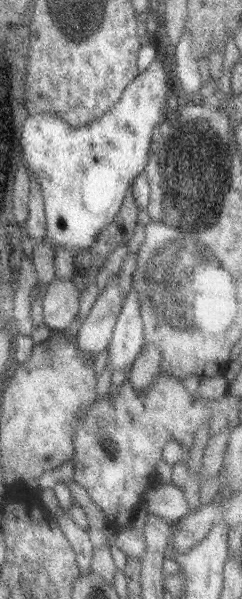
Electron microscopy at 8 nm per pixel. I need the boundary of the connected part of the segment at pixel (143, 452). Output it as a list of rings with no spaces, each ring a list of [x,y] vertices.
[[[161,373],[143,392],[135,392],[128,382],[123,381],[114,396],[108,393],[102,400],[96,397],[82,412],[82,418],[72,426],[73,457],[69,459],[73,468],[72,481],[87,493],[91,502],[103,511],[104,516],[113,516],[113,522],[119,526],[118,530],[129,527],[131,515],[135,507],[141,504],[143,492],[155,481],[155,464],[161,460],[163,444],[171,439],[181,446],[193,442],[193,428],[185,416],[187,408],[191,408],[193,398],[195,395],[185,390],[181,381]]]

